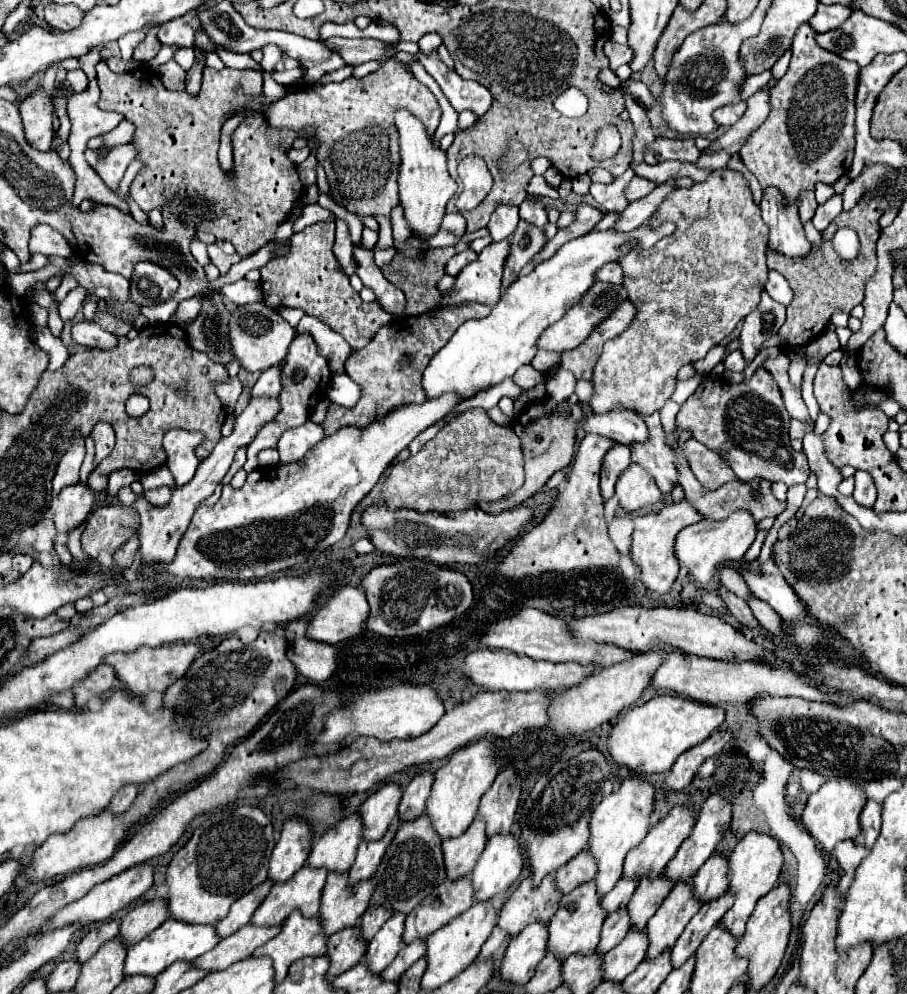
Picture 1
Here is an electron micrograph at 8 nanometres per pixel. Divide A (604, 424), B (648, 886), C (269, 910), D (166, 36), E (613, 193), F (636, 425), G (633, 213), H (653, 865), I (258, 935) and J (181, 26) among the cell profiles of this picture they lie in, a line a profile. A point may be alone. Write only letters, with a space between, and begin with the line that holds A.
A F
B
C
D J
E
G
H
I

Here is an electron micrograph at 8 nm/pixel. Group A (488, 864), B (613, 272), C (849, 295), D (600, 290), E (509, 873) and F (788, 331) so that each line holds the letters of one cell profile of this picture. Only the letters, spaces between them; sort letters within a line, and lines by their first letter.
A E
B
C F
D

